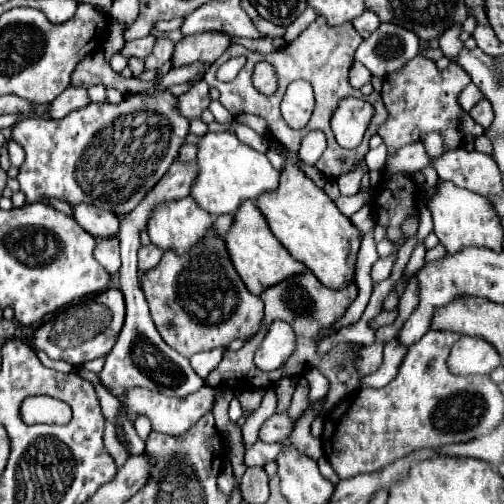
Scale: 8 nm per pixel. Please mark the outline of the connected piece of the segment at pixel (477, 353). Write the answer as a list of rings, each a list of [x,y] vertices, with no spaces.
[[[460,336],[460,340],[452,346],[446,364],[456,376],[488,376],[502,364],[502,358],[490,344],[486,344],[486,340]]]

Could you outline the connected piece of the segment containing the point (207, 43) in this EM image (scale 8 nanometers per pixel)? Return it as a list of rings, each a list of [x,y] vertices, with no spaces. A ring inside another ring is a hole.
[[[226,34],[186,36],[176,44],[176,50],[172,56],[172,68],[180,68],[194,62],[214,64],[228,46],[230,46],[230,38],[226,38]]]

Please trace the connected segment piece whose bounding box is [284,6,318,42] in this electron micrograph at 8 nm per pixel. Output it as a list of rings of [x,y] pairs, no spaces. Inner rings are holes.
[[[308,6],[308,8],[304,10],[304,14],[302,14],[302,16],[298,16],[298,18],[296,18],[288,28],[286,28],[284,40],[286,40],[286,42],[296,40],[296,38],[298,38],[298,36],[300,36],[300,34],[302,34],[302,32],[304,32],[304,30],[314,22],[314,20],[316,20],[316,16],[318,16],[318,14]]]

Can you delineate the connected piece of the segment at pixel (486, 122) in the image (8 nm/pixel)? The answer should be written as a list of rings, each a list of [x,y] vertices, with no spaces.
[[[484,98],[482,102],[478,102],[478,104],[470,110],[470,116],[472,116],[472,120],[474,120],[474,122],[478,122],[480,126],[488,128],[488,126],[490,126],[490,122],[494,120],[494,110],[492,110],[492,104]]]

